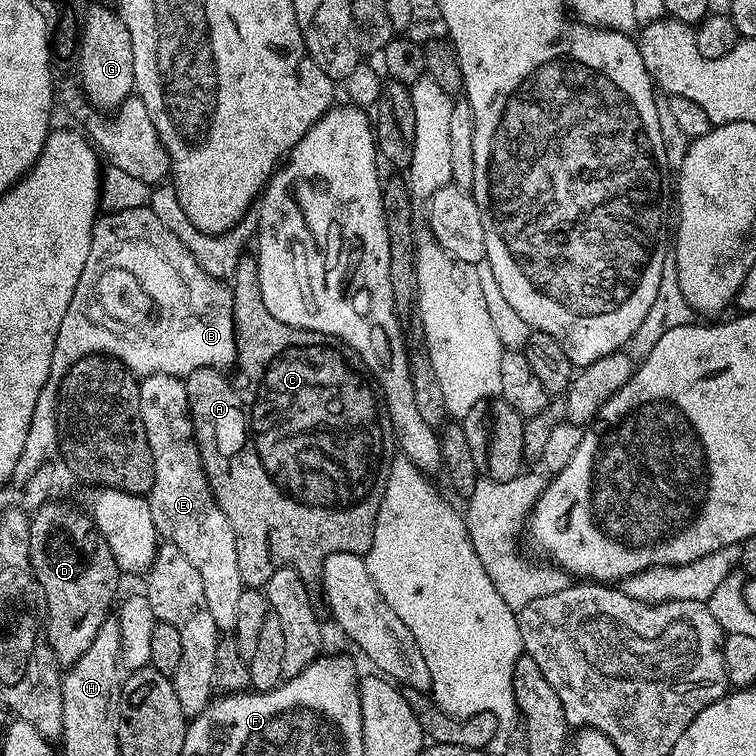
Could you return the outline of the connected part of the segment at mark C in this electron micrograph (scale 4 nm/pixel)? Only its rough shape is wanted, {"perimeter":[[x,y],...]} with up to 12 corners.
{"perimeter":[[230,277],[268,380],[266,448],[208,484],[238,574],[371,553],[398,452],[379,383],[334,335]]}

